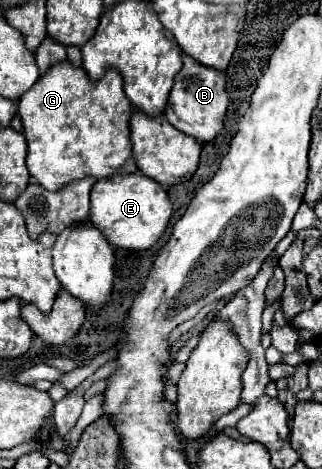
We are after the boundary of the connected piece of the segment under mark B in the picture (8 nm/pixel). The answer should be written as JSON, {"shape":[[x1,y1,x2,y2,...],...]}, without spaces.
{"shape":[[181,54,181,60,183,60,183,66,175,76,175,82,169,94,169,104,165,108,165,116,177,130,205,144,205,142,211,142,223,128,223,118,229,104,229,98,225,92,225,76,221,70,207,68,197,60,193,60,191,56]]}

